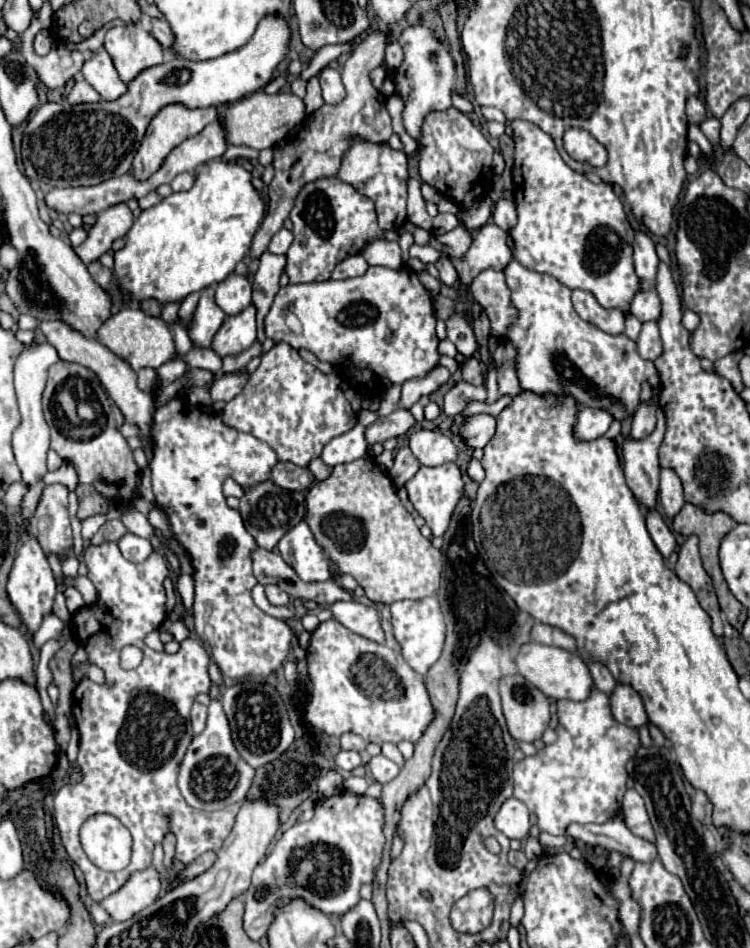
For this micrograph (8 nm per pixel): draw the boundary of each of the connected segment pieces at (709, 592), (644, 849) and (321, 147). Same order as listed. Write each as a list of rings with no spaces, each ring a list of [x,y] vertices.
[[[692,535],[686,539],[686,543],[680,547],[678,561],[676,561],[676,575],[680,581],[690,585],[690,589],[696,593],[702,609],[710,615],[712,619],[712,631],[720,639],[722,637],[722,617],[720,617],[720,607],[718,599],[712,587],[712,579],[702,567],[700,553],[698,553],[698,539]]]
[[[614,817],[602,825],[570,825],[566,831],[570,837],[586,841],[594,847],[604,847],[608,851],[616,851],[622,857],[630,857],[632,861],[650,863],[658,859],[656,845],[632,835],[620,817]]]
[[[376,31],[370,33],[366,39],[362,39],[356,49],[352,51],[350,59],[344,65],[342,71],[342,83],[346,87],[346,99],[338,103],[338,107],[322,105],[318,111],[310,113],[300,125],[292,127],[288,137],[282,139],[274,147],[274,179],[268,185],[268,209],[266,215],[252,239],[252,257],[260,257],[266,249],[270,239],[282,229],[286,217],[290,215],[290,209],[294,205],[294,199],[298,191],[316,179],[324,177],[334,177],[338,175],[340,163],[350,149],[352,137],[364,139],[370,143],[386,143],[392,135],[392,125],[390,125],[390,115],[386,111],[386,99],[382,93],[370,83],[370,69],[380,67],[384,61],[384,51],[388,45],[388,33]]]

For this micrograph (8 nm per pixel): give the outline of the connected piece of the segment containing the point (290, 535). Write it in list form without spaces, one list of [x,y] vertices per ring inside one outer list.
[[[304,521],[292,527],[280,539],[278,551],[302,581],[314,583],[314,581],[330,579],[328,559],[322,555],[318,543],[314,543],[314,537],[310,535],[310,527],[306,527]]]

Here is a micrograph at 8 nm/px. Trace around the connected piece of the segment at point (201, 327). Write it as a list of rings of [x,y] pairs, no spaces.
[[[206,287],[200,293],[200,301],[194,313],[194,321],[188,329],[190,339],[198,345],[198,347],[210,347],[212,337],[216,335],[216,331],[220,329],[220,325],[224,323],[224,311],[216,305],[214,301],[214,287]]]

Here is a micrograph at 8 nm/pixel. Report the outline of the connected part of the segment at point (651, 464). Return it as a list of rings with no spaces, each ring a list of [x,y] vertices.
[[[662,409],[657,410],[656,416],[655,431],[651,435],[642,441],[626,439],[622,449],[626,485],[630,487],[638,503],[648,511],[656,507],[658,499],[658,477],[660,477],[658,447],[666,431],[666,417]]]

